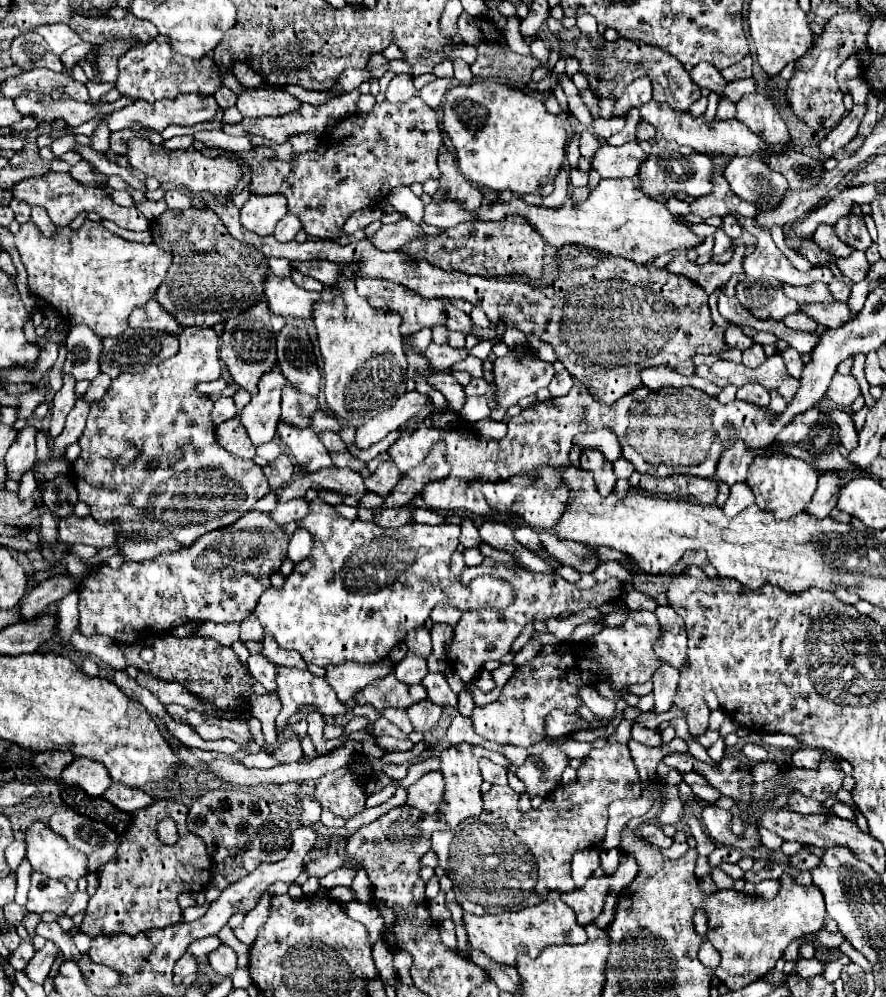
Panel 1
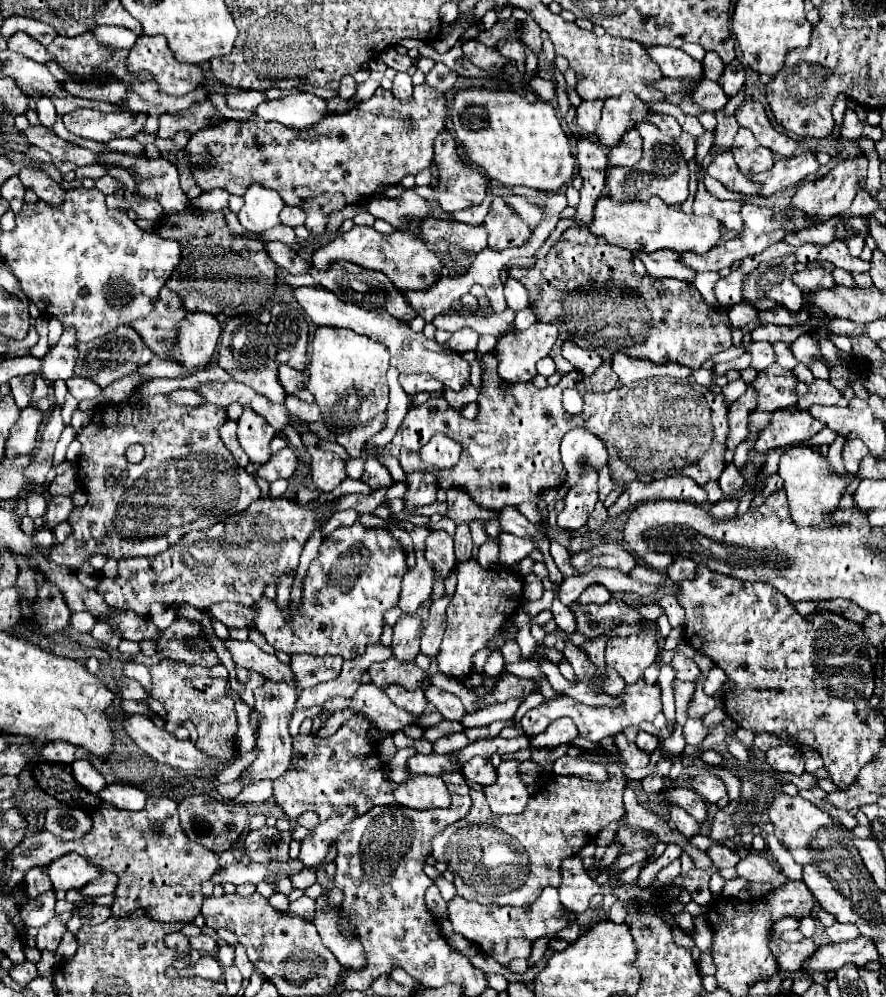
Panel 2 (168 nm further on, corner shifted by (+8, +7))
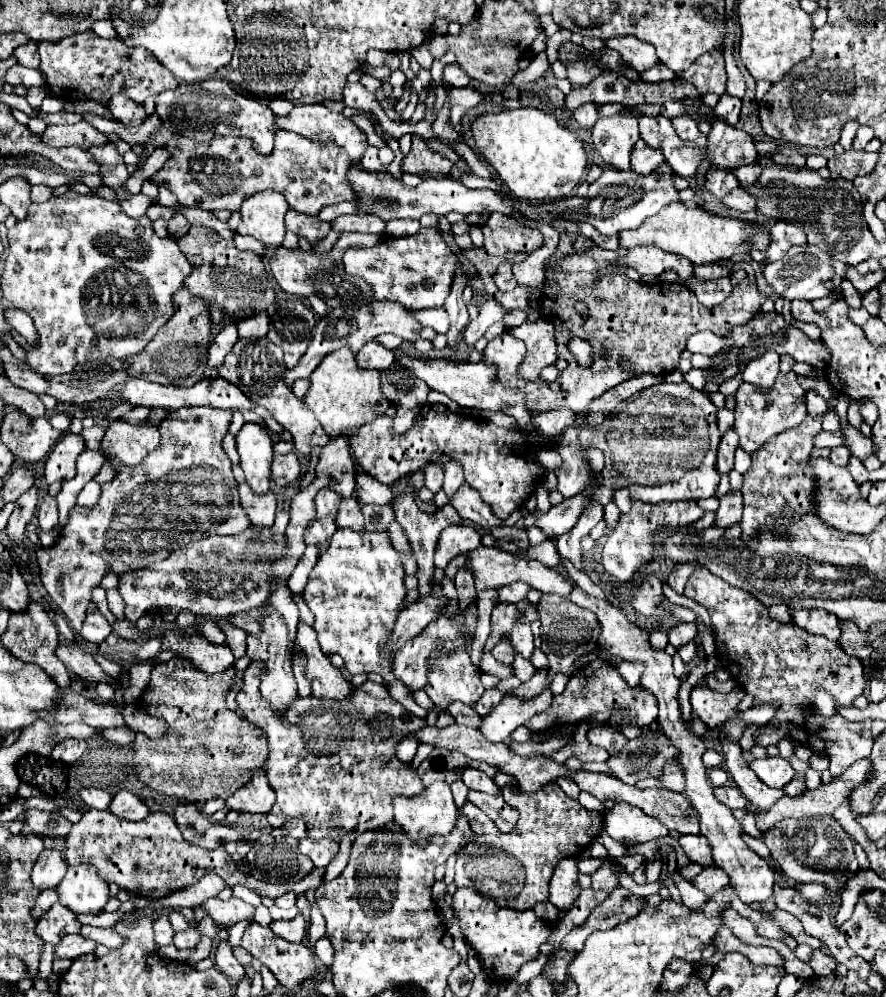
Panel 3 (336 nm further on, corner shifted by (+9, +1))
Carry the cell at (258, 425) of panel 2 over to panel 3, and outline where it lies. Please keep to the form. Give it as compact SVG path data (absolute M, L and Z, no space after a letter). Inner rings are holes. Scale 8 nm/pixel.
M244 424L236 436L240 454L240 468L244 470L246 482L256 496L270 492L270 464L272 464L272 440L264 426Z

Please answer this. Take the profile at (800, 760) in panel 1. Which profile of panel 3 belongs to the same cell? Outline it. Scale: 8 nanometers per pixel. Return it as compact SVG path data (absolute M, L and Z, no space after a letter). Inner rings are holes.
M768 756L764 760L752 760L748 766L758 776L758 780L762 780L770 788L784 788L796 776L790 762L776 756Z

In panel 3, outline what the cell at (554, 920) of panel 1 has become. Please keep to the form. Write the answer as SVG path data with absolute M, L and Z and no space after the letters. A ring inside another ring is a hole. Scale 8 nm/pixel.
M458 888L452 900L452 908L460 918L460 928L468 944L480 954L484 968L497 970L497 973L486 973L489 976L504 975L511 979L520 970L522 964L534 960L540 954L540 946L548 942L552 930L550 924L540 920L532 910L520 912L512 908L500 908L494 900L482 896L474 888Z

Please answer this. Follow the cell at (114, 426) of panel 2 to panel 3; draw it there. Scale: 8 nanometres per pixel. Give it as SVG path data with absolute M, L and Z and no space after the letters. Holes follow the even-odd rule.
M222 408L174 410L160 424L160 434L162 434L160 446L154 452L150 452L138 466L126 466L126 464L120 464L120 460L110 460L116 466L118 476L112 482L102 484L102 494L98 504L92 508L74 506L70 510L68 524L58 534L56 544L50 548L36 550L40 580L44 588L48 590L50 598L54 600L54 604L58 604L58 608L62 610L72 630L80 632L82 622L88 614L88 604L92 602L92 590L100 586L104 574L120 576L124 572L148 568L150 564L156 564L158 560L164 560L166 556L170 556L170 552L166 550L170 544L186 546L206 536L242 534L250 526L248 516L244 514L240 506L236 478L230 468L232 462L222 452L222 438L226 436L230 422L232 422L232 412L222 412Z

